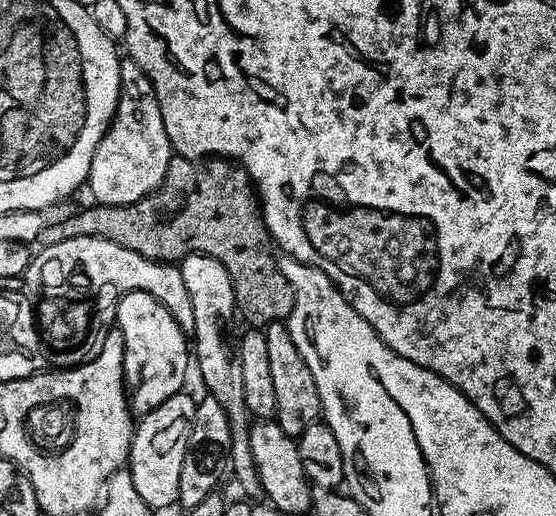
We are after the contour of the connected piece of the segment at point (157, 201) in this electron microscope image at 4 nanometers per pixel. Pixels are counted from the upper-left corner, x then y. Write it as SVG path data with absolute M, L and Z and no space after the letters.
M171 157L168 172L162 185L147 198L136 200L127 206L92 204L70 220L69 237L92 235L126 246L140 256L171 264L181 263L190 254L212 256L228 268L228 276L234 285L234 304L237 313L250 328L265 328L274 322L289 319L294 307L294 290L290 281L280 272L276 247L271 239L266 221L262 218L257 189L250 181L250 173L233 160L219 158Z

